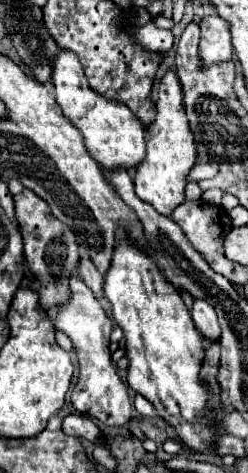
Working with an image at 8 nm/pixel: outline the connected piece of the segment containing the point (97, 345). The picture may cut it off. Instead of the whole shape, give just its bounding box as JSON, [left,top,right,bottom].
[55,277,133,427]

